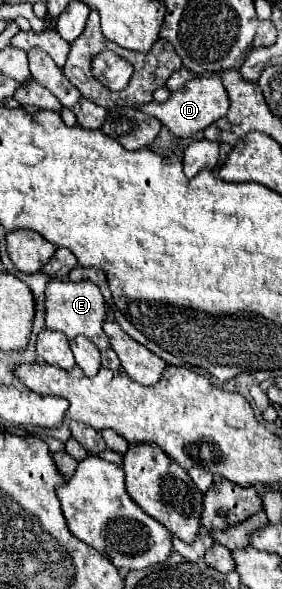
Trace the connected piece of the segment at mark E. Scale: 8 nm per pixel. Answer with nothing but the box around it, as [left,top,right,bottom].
[46,280,110,350]

